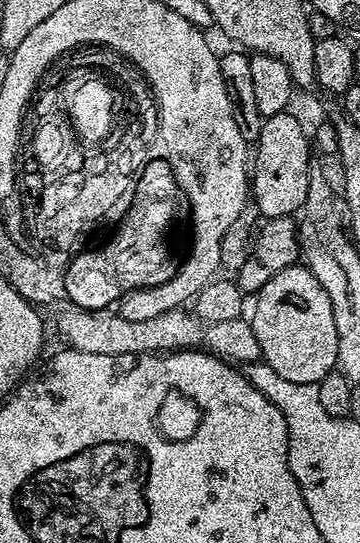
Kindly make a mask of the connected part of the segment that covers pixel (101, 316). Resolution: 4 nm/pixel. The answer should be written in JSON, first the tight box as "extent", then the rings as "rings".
{"extent":[63,307,263,363],"rings":[[[67,307],[63,313],[63,337],[66,344],[77,351],[85,351],[93,355],[125,355],[126,353],[163,353],[166,351],[191,351],[211,332],[210,352],[220,355],[232,362],[255,363],[263,356],[257,343],[257,335],[253,335],[250,320],[238,317],[225,319],[208,326],[194,312],[186,308],[170,309],[165,315],[157,315],[157,319],[125,319],[117,311],[111,309],[77,309]]]}

